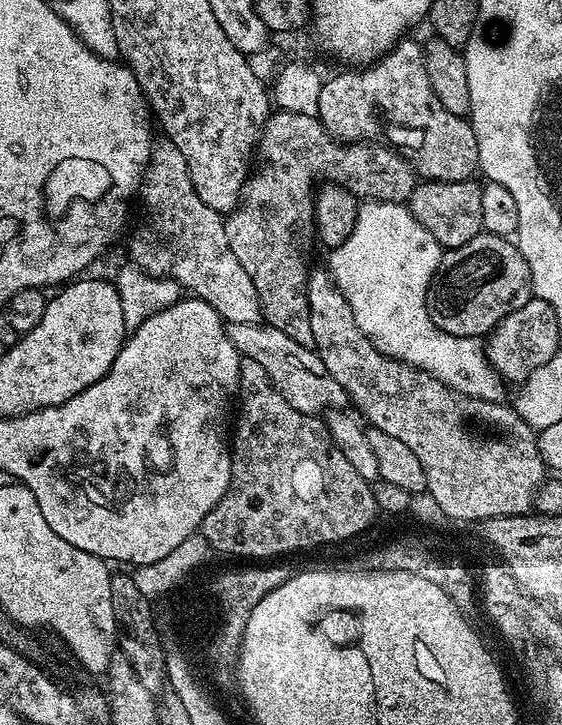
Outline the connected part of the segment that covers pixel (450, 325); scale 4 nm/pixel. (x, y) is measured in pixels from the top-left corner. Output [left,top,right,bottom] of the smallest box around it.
[426,231,533,338]

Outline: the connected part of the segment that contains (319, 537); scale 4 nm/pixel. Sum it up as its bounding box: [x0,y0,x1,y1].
[202,357,378,556]

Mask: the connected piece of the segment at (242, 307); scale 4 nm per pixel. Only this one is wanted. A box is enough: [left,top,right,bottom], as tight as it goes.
[127,138,262,324]

